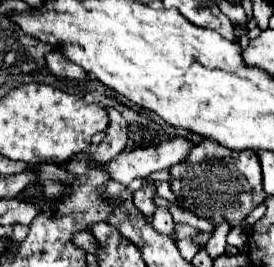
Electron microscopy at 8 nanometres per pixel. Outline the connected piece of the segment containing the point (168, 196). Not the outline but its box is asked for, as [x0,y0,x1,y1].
[155,182,179,207]

